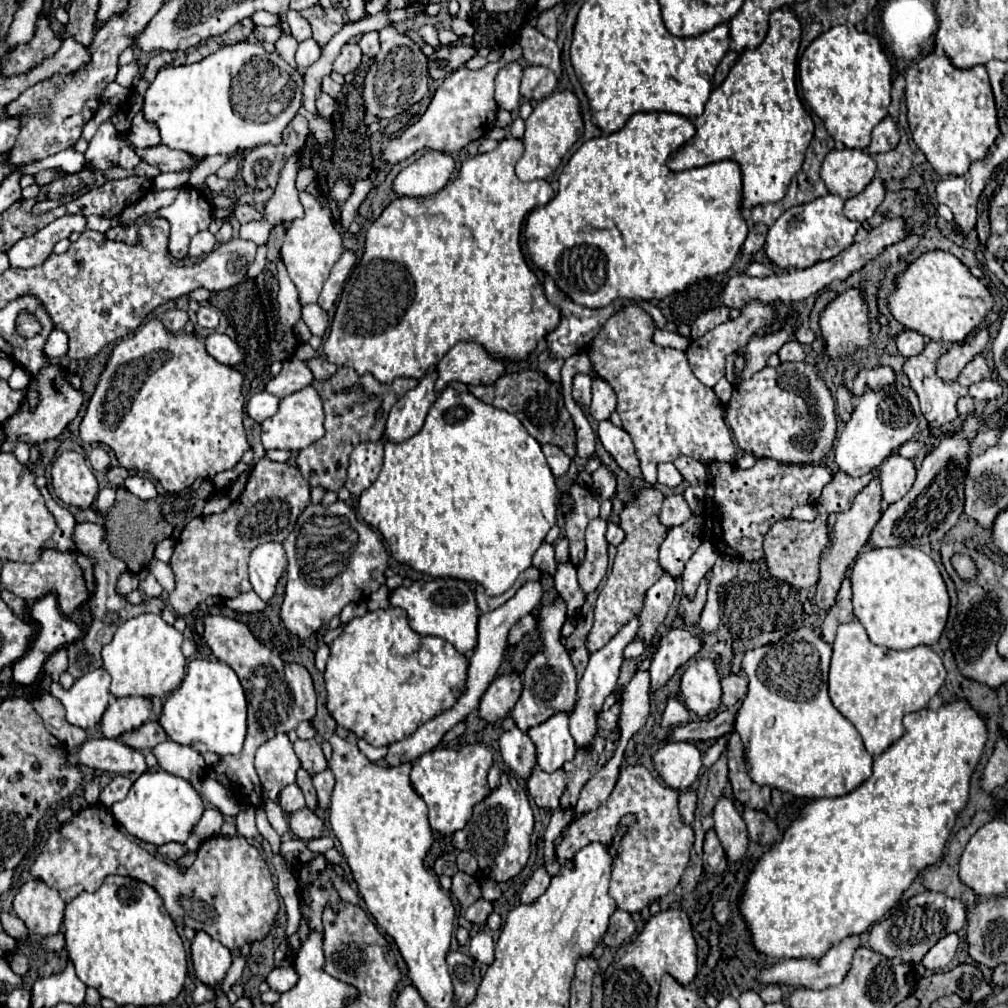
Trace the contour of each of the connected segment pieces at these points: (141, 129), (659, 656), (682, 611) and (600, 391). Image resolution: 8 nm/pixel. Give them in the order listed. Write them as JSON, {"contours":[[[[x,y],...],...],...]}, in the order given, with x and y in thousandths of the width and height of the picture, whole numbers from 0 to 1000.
{"contours":[[[[141,112],[135,114],[131,120],[131,126],[127,130],[127,142],[133,146],[139,146],[139,148],[159,144],[159,132],[157,132],[155,122],[145,120]]],[[[665,622],[655,632],[655,642],[649,648],[647,660],[645,660],[645,672],[647,672],[647,684],[655,684],[669,666],[679,660],[683,654],[687,654],[696,644],[696,630],[694,626],[683,624],[683,622]]],[[[700,568],[698,574],[694,576],[694,580],[692,580],[692,588],[690,588],[690,594],[688,594],[688,596],[683,596],[683,594],[679,592],[679,589],[676,592],[675,600],[673,602],[673,610],[679,612],[679,618],[681,618],[681,620],[690,620],[692,614],[694,614],[694,608],[696,608],[698,598],[700,598],[702,574],[704,574],[704,568]]],[[[589,376],[587,378],[587,402],[585,402],[585,412],[591,418],[599,418],[605,414],[605,410],[611,406],[611,392],[607,384],[599,376]]]]}

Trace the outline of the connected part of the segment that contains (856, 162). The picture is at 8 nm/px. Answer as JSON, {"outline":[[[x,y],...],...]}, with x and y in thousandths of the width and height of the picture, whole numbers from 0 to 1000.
{"outline":[[[827,148],[823,150],[813,168],[813,176],[821,189],[843,197],[857,189],[869,172],[869,162],[857,148]]]}

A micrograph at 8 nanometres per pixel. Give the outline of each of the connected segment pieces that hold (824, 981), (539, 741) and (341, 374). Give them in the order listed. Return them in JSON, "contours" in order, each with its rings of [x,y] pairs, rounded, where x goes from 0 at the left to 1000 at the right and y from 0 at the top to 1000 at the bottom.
{"contours":[[[[843,928],[839,932],[835,932],[831,938],[827,938],[821,947],[817,947],[813,953],[804,953],[804,951],[778,951],[770,957],[764,957],[760,961],[756,961],[750,967],[750,973],[754,977],[784,977],[784,979],[800,979],[800,981],[808,981],[808,983],[815,983],[821,979],[829,979],[837,973],[837,969],[841,967],[843,959],[845,959],[845,949],[847,943],[853,939],[853,930],[851,928]]],[[[560,705],[550,707],[532,721],[526,721],[524,729],[532,739],[534,759],[544,767],[556,763],[562,755],[567,755],[571,749],[573,741],[563,723],[563,707]]],[[[337,364],[329,376],[317,380],[315,392],[319,396],[323,412],[321,416],[323,432],[296,449],[296,465],[300,473],[310,483],[319,481],[323,487],[335,487],[341,481],[345,451],[349,449],[353,439],[359,439],[361,436],[379,436],[389,402],[409,384],[413,384],[413,380],[415,380],[413,376],[397,374],[391,380],[383,382],[367,372],[355,372],[349,364]]]]}

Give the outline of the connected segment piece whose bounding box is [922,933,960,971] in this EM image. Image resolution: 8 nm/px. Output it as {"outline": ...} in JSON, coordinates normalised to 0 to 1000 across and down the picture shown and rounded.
{"outline":[[[942,926],[938,930],[935,930],[915,951],[915,957],[921,963],[933,963],[937,961],[948,947],[948,941],[952,938],[952,930],[948,926]]]}

